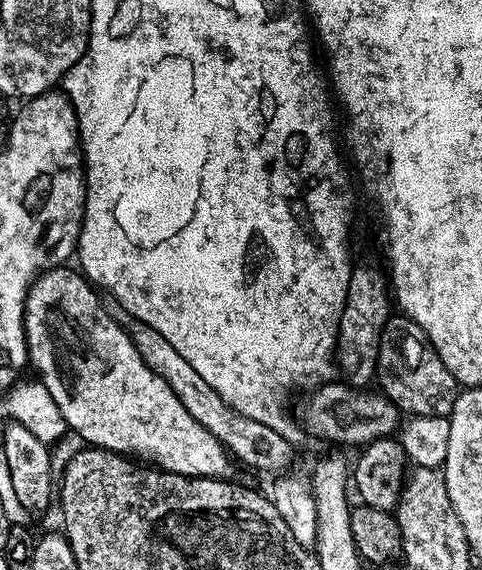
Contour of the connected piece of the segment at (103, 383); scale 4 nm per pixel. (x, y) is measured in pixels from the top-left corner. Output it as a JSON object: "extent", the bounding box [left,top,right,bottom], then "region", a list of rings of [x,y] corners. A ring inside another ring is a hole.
{"extent":[23,268,233,477],"region":[[[50,268],[37,277],[27,291],[23,311],[30,367],[39,371],[38,379],[49,390],[68,429],[84,445],[118,452],[128,458],[138,458],[164,472],[182,476],[226,477],[233,465],[226,448],[185,410],[181,399],[169,388],[165,378],[159,377],[142,361],[126,327],[117,323],[105,306],[103,309],[98,291],[87,292],[87,277],[72,268]]]}

